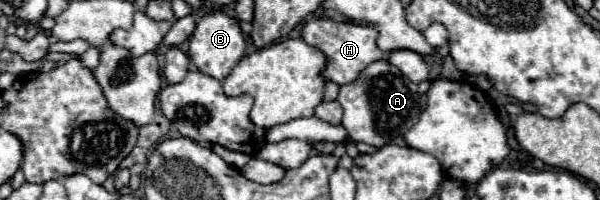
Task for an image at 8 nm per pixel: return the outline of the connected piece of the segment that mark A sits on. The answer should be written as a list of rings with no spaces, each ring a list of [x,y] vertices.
[[[388,60],[372,62],[352,84],[340,86],[340,94],[336,100],[344,108],[342,126],[348,130],[350,138],[374,148],[398,140],[408,128],[412,128],[412,124],[416,124],[420,116],[418,84],[412,84]]]

